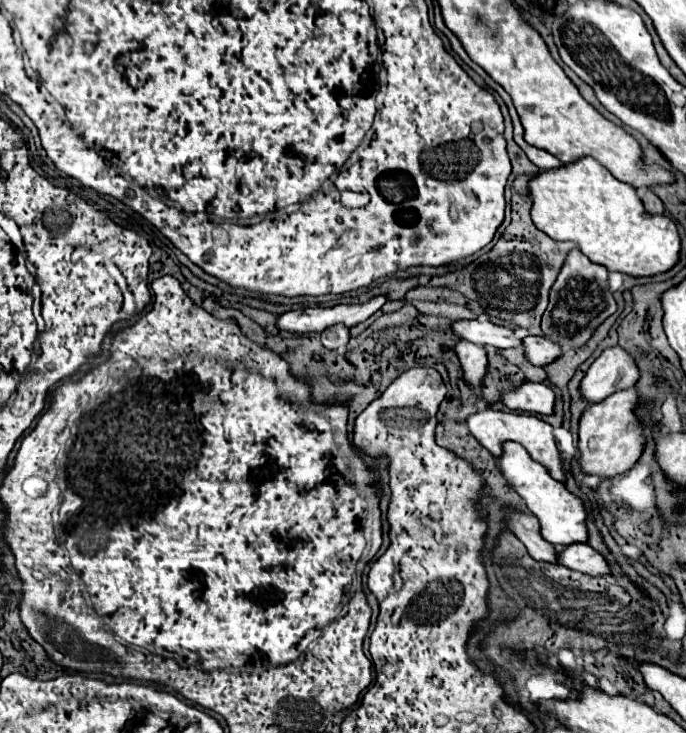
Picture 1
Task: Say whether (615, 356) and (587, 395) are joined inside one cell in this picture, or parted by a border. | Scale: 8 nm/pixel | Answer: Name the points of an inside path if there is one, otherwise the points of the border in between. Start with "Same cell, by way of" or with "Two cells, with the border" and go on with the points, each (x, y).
Same cell, by way of (609, 379)

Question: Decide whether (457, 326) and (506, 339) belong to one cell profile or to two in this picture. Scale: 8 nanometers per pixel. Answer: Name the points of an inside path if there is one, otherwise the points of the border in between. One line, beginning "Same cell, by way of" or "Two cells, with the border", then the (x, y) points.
Same cell, by way of (505, 341)

